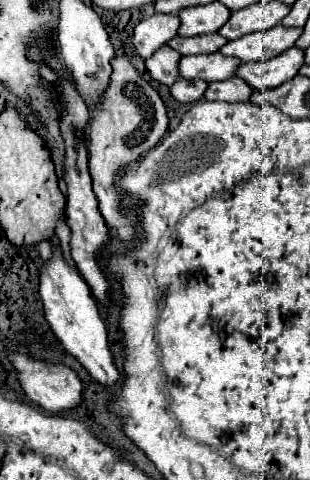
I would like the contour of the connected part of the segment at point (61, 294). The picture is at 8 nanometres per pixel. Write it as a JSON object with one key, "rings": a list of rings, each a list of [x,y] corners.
{"rings":[[[54,244],[54,248],[52,248],[52,262],[48,266],[44,266],[44,270],[40,274],[38,292],[40,292],[42,304],[44,304],[46,322],[50,324],[54,336],[64,346],[64,350],[68,354],[72,354],[84,366],[84,370],[90,374],[90,378],[94,382],[98,382],[102,388],[116,386],[116,382],[120,380],[120,372],[118,372],[114,356],[110,352],[108,334],[106,334],[104,320],[98,312],[98,304],[96,304],[88,284],[84,282],[84,278],[64,262],[58,244]]]}

